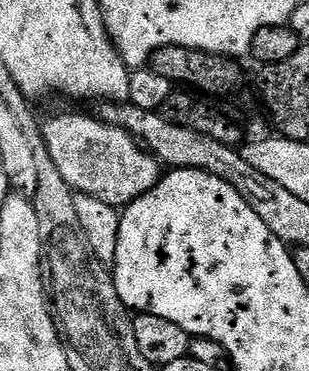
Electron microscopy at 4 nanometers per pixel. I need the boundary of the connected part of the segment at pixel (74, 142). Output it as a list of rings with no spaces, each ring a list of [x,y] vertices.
[[[96,115],[53,116],[46,124],[44,121],[41,137],[45,139],[45,148],[51,154],[51,162],[55,162],[59,174],[63,174],[63,182],[67,182],[67,186],[71,186],[74,193],[99,198],[99,202],[107,202],[112,208],[124,209],[143,194],[150,192],[161,181],[163,175],[161,161],[146,152],[131,134],[102,123]]]

